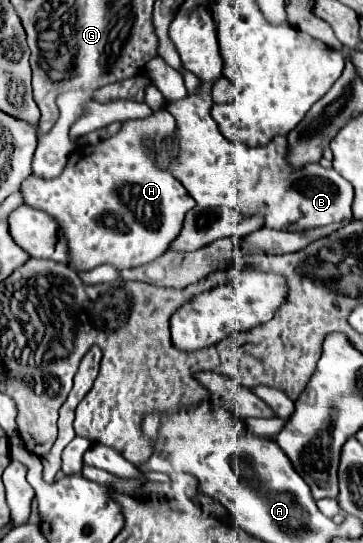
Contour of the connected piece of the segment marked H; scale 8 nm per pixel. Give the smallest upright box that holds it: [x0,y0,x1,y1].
[21,107,195,271]

